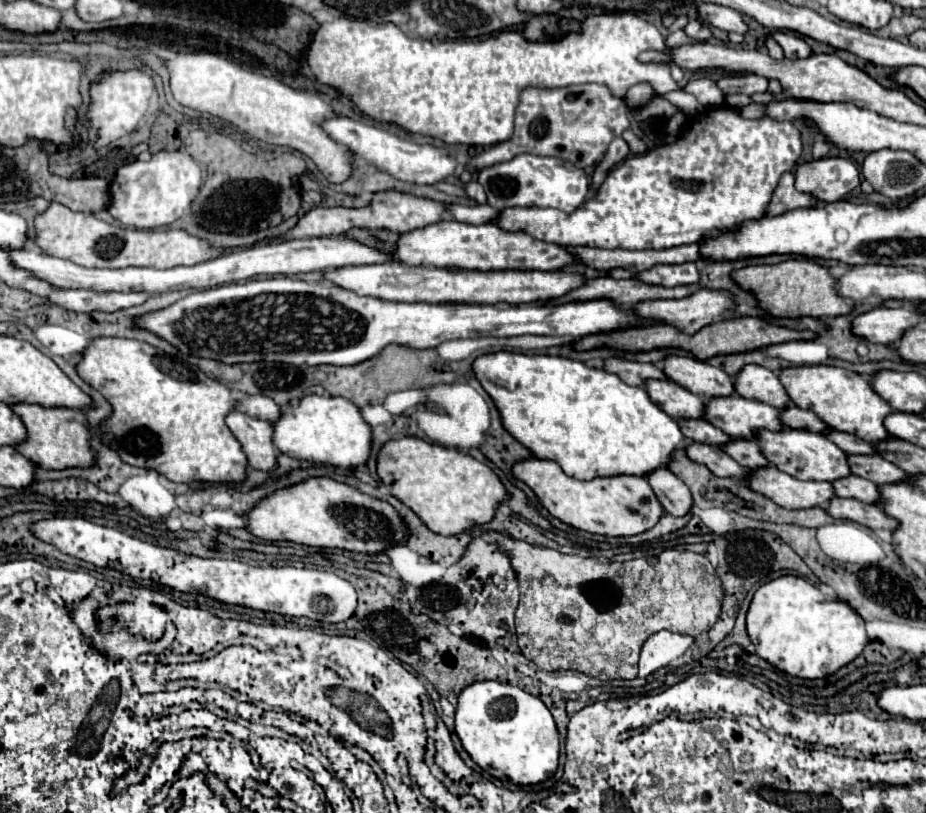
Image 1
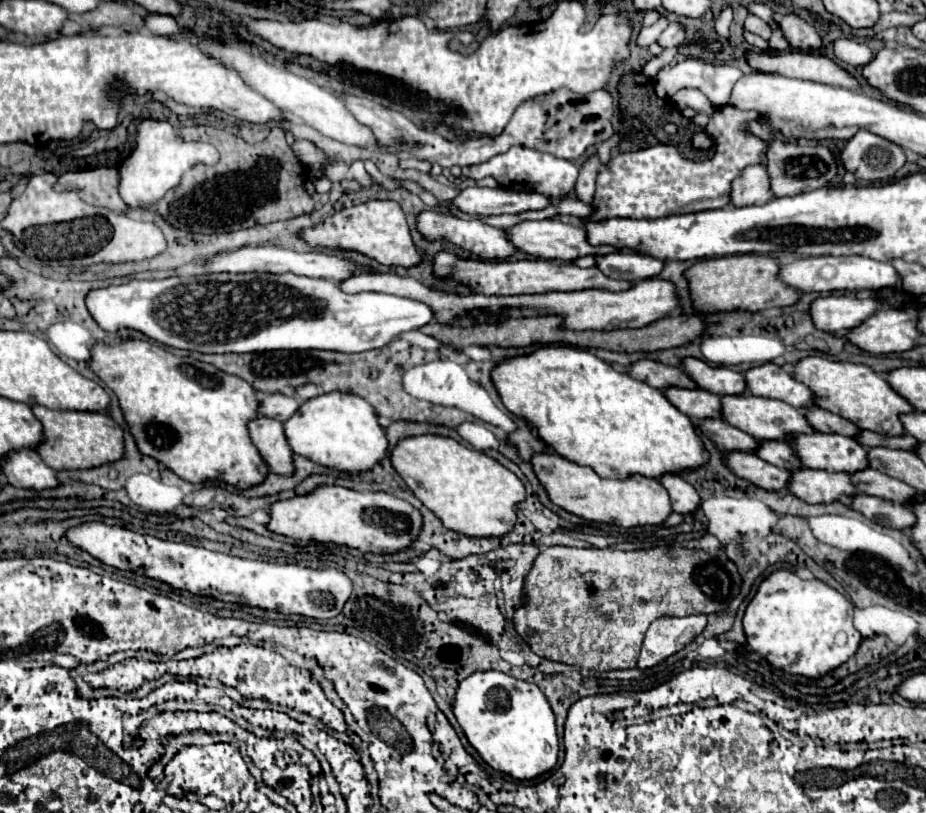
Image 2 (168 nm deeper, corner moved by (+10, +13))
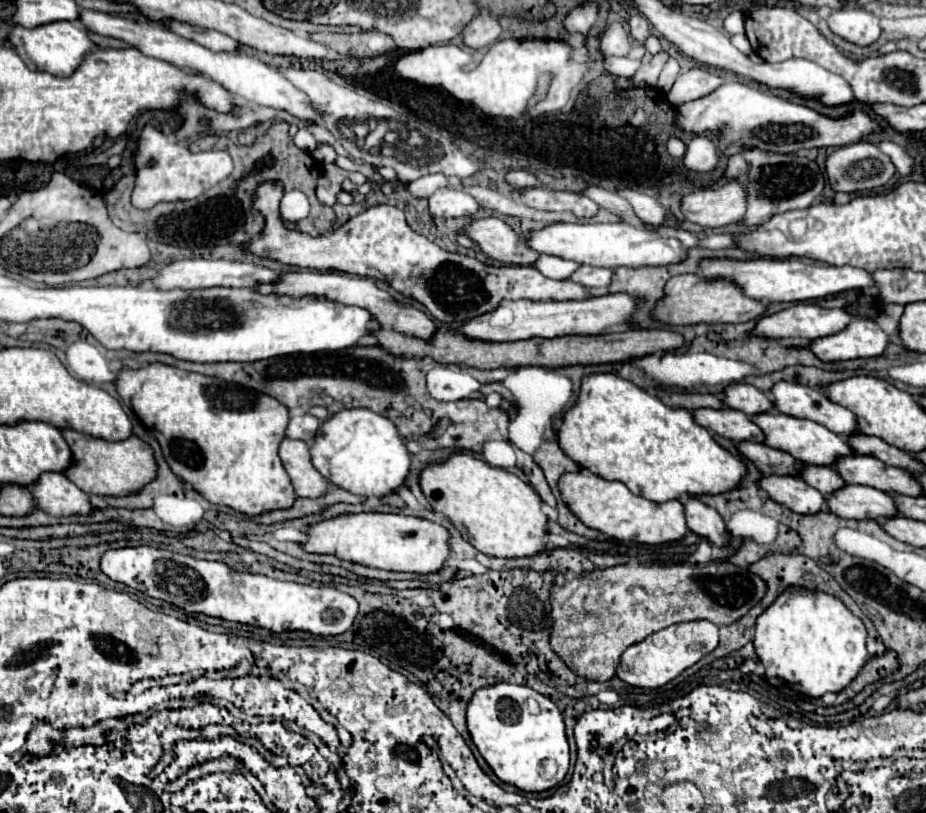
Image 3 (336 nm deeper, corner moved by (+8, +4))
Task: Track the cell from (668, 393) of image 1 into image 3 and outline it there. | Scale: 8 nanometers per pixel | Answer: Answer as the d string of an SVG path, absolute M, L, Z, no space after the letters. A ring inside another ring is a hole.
M702 408L702 410L694 412L694 420L700 426L704 426L724 438L730 438L734 442L744 442L744 440L764 442L764 432L752 422L750 416L746 416L740 410Z

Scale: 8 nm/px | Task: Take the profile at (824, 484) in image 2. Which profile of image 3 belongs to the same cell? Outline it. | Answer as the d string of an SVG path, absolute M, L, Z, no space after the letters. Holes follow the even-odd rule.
M852 484L828 496L828 508L842 518L854 520L882 520L896 518L900 514L890 494L876 488Z

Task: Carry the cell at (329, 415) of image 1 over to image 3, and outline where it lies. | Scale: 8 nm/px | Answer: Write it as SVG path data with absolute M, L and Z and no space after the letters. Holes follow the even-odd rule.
M366 408L340 410L318 430L316 440L310 444L312 462L322 476L332 484L358 494L384 498L406 486L410 474L412 454L408 452L396 424Z

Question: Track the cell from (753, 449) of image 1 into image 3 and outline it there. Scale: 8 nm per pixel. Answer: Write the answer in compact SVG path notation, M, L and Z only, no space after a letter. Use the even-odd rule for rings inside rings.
M808 464L806 470L802 470L802 480L806 484L810 484L812 488L820 490L822 494L828 494L828 496L846 486L844 478L826 466L810 466Z

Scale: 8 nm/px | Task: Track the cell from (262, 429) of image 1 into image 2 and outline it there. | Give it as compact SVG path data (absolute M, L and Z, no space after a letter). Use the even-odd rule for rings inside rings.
M256 417L248 423L252 443L270 471L280 475L292 473L292 449L284 437L282 423L270 417Z

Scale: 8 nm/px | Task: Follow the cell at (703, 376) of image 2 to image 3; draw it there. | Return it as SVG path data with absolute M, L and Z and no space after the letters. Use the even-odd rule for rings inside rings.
M732 384L724 390L722 396L724 396L724 404L728 408L740 410L748 416L756 416L756 414L774 410L774 402L770 400L770 396L750 384Z

